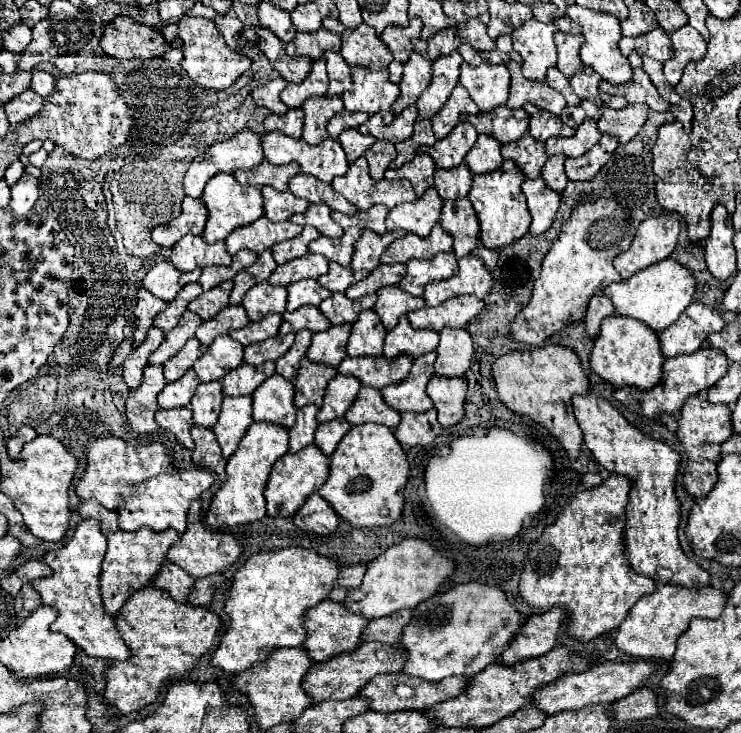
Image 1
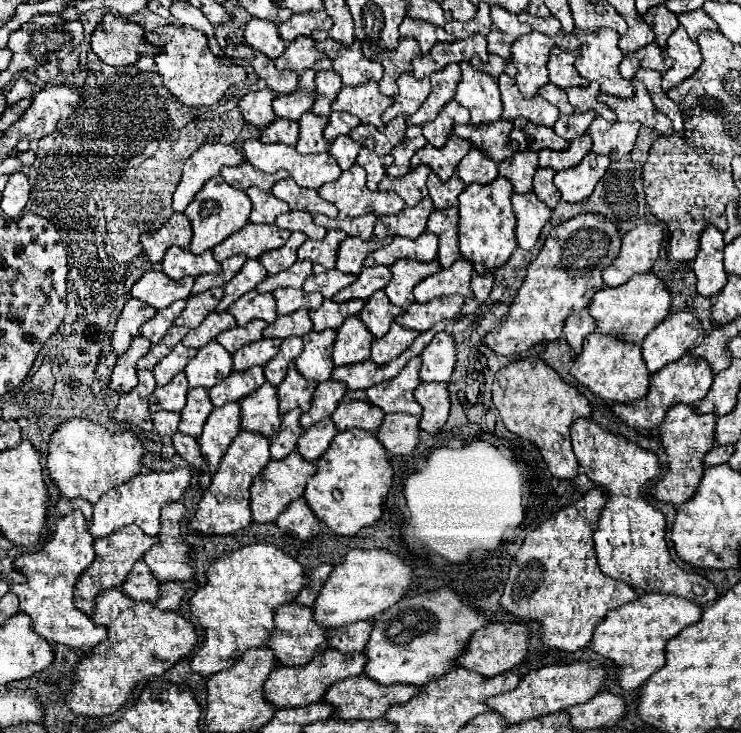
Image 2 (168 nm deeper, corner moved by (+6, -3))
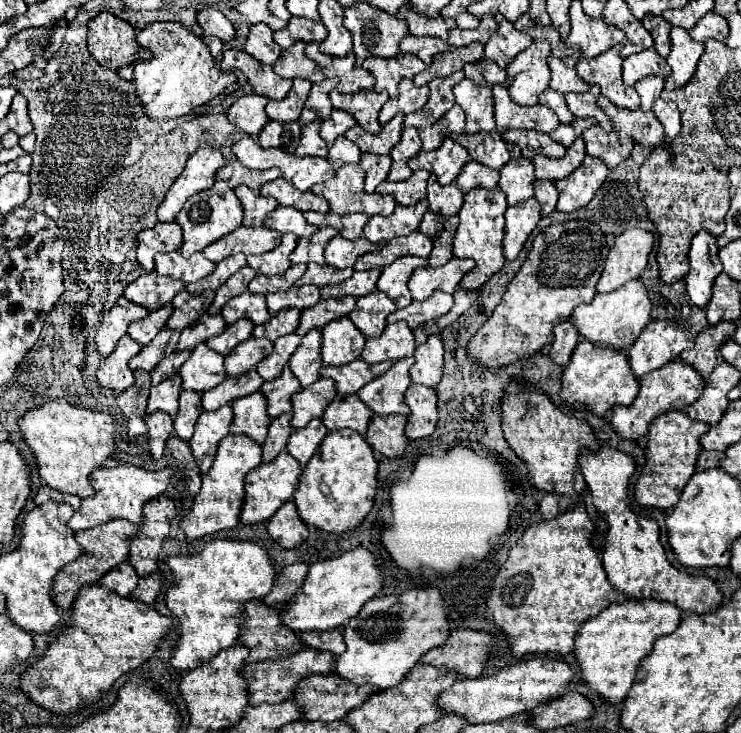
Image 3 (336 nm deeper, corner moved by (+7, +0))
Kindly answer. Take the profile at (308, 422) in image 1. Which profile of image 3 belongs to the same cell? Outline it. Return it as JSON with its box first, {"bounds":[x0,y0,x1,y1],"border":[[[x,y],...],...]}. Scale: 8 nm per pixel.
{"bounds":[263,413,293,463],"border":[[[283,413],[279,417],[275,417],[269,425],[269,435],[263,443],[263,461],[269,463],[275,459],[275,455],[279,455],[285,445],[287,445],[287,439],[291,437],[293,429],[291,429],[291,413]]]}

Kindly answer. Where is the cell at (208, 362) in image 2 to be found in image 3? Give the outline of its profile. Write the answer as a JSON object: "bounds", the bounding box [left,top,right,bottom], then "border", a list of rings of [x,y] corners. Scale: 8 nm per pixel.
{"bounds":[179,343,227,393],"border":[[[205,343],[191,351],[191,357],[185,361],[185,365],[181,365],[179,375],[183,379],[183,389],[199,393],[213,389],[227,377],[223,357],[217,351],[211,351]]]}

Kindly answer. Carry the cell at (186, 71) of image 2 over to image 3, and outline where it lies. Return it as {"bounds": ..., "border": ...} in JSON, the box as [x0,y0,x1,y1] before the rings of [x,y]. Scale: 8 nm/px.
{"bounds":[135,23,237,119],"border":[[[151,23],[139,33],[137,41],[153,53],[149,61],[135,65],[137,91],[143,93],[143,105],[147,105],[147,113],[153,113],[153,119],[187,115],[237,81],[235,73],[221,71],[215,65],[203,39],[181,23]]]}

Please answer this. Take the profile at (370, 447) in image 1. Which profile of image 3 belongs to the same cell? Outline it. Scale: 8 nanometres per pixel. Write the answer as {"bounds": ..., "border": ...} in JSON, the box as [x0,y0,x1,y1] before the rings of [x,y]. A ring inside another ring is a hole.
{"bounds":[293,429,377,533],"border":[[[351,429],[331,431],[299,479],[299,487],[293,495],[299,517],[317,529],[329,533],[343,533],[355,529],[371,511],[377,493],[377,459],[365,437]],[[321,485],[329,487],[329,493],[321,491]]]}

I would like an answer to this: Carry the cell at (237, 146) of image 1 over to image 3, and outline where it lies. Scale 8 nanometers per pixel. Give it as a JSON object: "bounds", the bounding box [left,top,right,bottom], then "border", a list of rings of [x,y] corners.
{"bounds":[157,147,227,221],"border":[[[217,147],[197,149],[197,153],[193,153],[193,157],[187,161],[185,171],[171,185],[165,201],[157,209],[159,221],[173,221],[177,211],[185,205],[191,195],[205,191],[215,183],[215,171],[225,163],[227,159]]]}

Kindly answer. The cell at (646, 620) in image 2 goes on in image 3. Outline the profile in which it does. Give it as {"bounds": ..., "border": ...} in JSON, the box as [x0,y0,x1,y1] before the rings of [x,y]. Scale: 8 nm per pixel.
{"bounds":[575,597,681,703],"border":[[[629,597],[623,605],[613,603],[597,617],[591,617],[579,629],[575,641],[575,655],[581,663],[583,681],[609,703],[619,703],[627,697],[641,661],[653,651],[653,643],[677,629],[681,611],[669,601],[655,599],[633,599]]]}

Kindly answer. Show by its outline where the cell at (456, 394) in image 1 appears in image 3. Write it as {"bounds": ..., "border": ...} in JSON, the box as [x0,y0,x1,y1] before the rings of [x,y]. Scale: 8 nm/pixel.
{"bounds":[405,385,437,439],"border":[[[411,385],[405,393],[405,403],[411,407],[407,421],[407,437],[421,439],[435,431],[437,425],[437,391],[433,387]]]}

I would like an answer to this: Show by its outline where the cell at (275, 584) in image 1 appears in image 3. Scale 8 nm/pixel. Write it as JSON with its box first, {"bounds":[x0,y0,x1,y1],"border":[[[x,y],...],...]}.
{"bounds":[165,541,277,671],"border":[[[213,541],[199,555],[167,557],[167,565],[175,573],[177,585],[169,589],[165,601],[169,611],[179,619],[179,631],[181,631],[181,639],[177,641],[177,649],[171,657],[171,665],[183,671],[191,671],[199,667],[205,661],[211,661],[223,649],[229,649],[235,643],[239,643],[237,639],[241,637],[241,629],[245,627],[243,625],[245,605],[251,599],[263,599],[273,589],[273,581],[277,577],[277,571],[273,569],[273,559],[267,553],[267,549],[251,541]]]}

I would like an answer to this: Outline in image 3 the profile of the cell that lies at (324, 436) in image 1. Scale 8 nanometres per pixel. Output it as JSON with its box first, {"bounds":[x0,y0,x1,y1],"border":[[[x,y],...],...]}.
{"bounds":[287,419,329,467],"border":[[[313,419],[311,423],[307,423],[305,429],[293,431],[293,435],[287,441],[287,451],[301,463],[301,467],[305,467],[327,433],[329,429],[323,425],[323,421]]]}

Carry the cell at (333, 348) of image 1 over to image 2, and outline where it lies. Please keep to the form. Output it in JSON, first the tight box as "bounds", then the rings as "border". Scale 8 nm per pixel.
{"bounds":[296,330,336,382],"border":[[[336,330],[310,332],[304,340],[304,350],[296,358],[298,372],[310,382],[326,382],[334,368],[332,364],[332,344]]]}

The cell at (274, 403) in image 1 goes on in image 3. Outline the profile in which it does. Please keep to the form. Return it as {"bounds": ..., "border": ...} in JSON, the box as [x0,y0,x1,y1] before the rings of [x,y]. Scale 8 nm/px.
{"bounds":[231,391,271,443],"border":[[[261,391],[235,399],[233,411],[235,411],[235,417],[231,423],[231,433],[237,433],[237,435],[243,433],[255,439],[257,443],[263,443],[267,439],[267,427],[271,423],[271,417],[267,415],[267,399]]]}

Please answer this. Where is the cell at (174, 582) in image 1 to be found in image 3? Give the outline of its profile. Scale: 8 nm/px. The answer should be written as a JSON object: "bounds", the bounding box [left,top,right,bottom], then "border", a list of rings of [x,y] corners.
{"bounds":[101,561,139,597],"border":[[[129,561],[113,567],[113,571],[109,571],[109,575],[105,575],[105,579],[101,579],[101,585],[115,591],[121,597],[129,597],[133,593],[133,589],[139,583],[139,575],[133,569],[133,565]]]}

